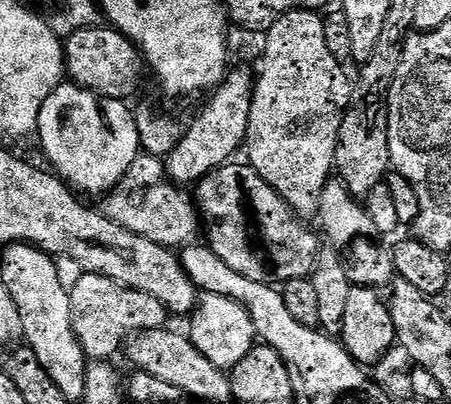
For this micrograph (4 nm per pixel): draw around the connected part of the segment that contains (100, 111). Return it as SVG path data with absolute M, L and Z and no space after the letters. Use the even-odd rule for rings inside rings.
M62 82L53 91L51 98L43 102L43 110L39 110L36 135L41 136L41 148L45 151L46 158L53 163L52 171L69 188L81 194L90 192L91 195L100 197L109 193L121 181L123 174L127 174L131 162L135 162L142 151L137 121L134 113L129 113L128 106L124 100L109 100L74 82Z

